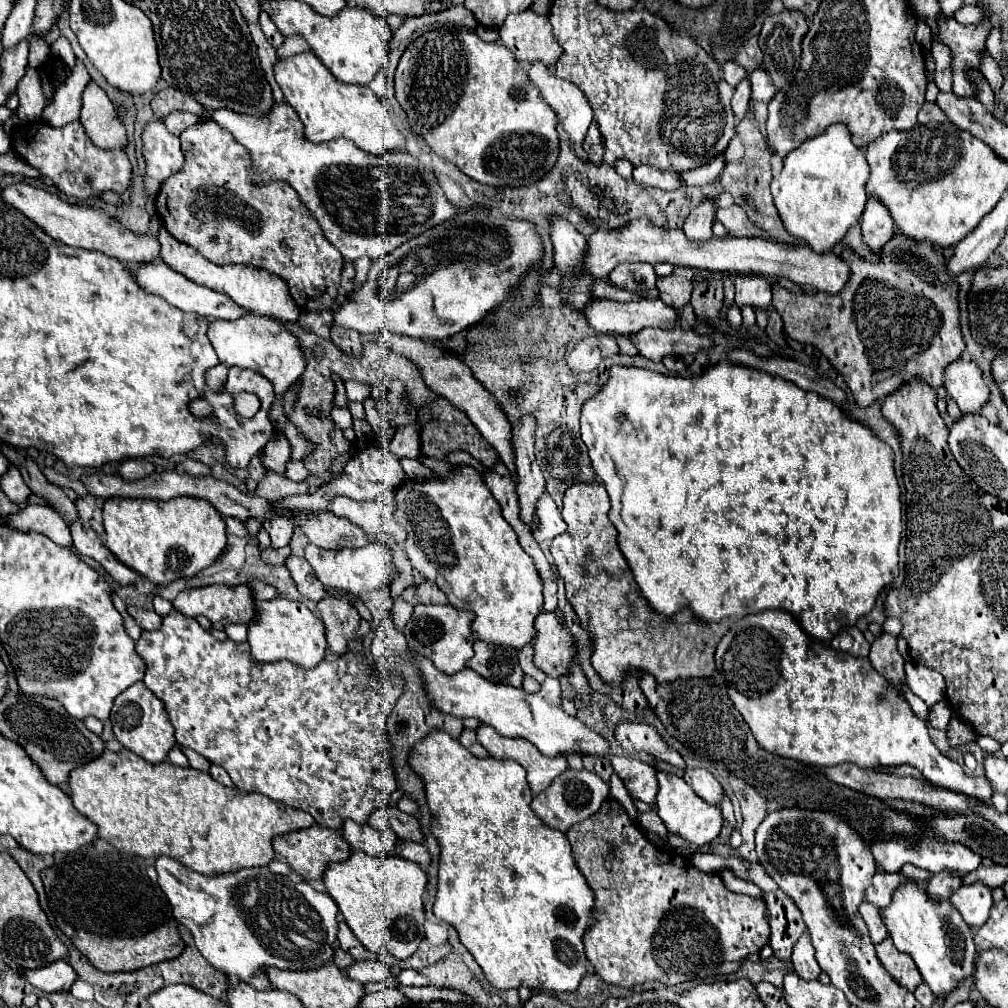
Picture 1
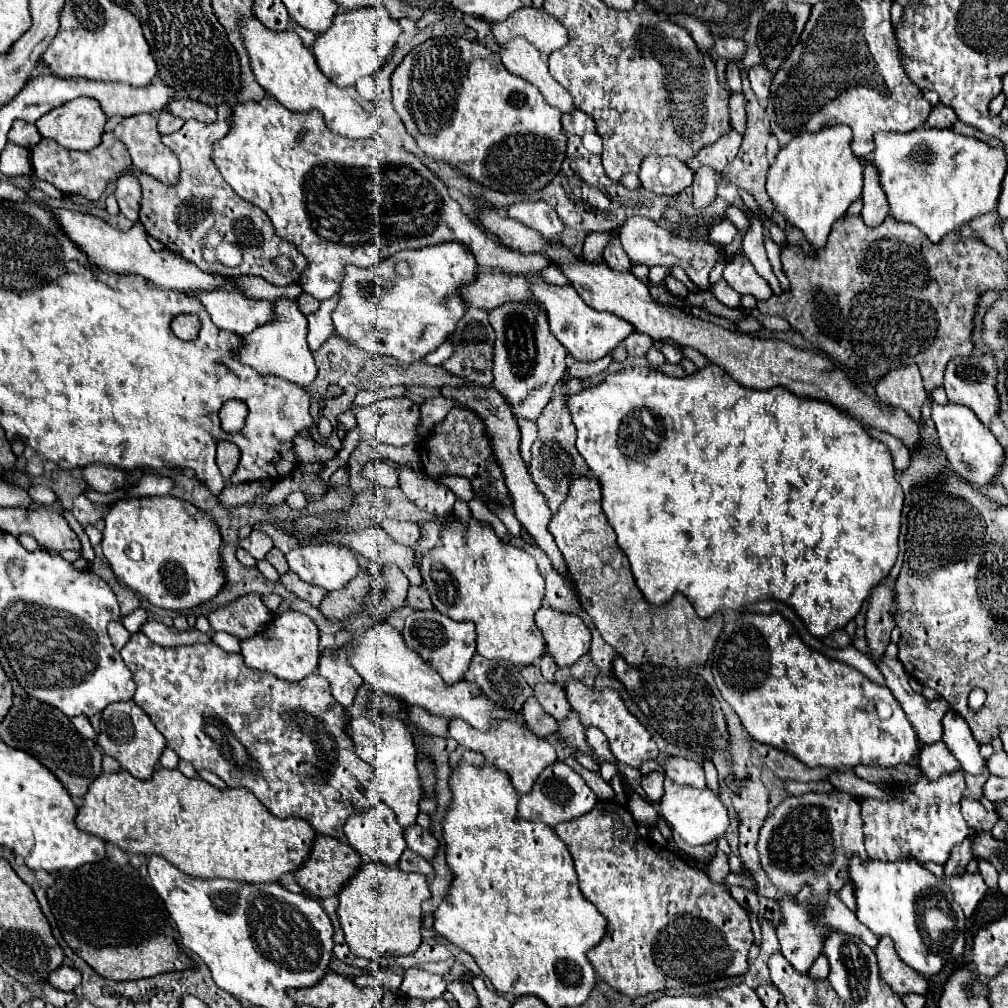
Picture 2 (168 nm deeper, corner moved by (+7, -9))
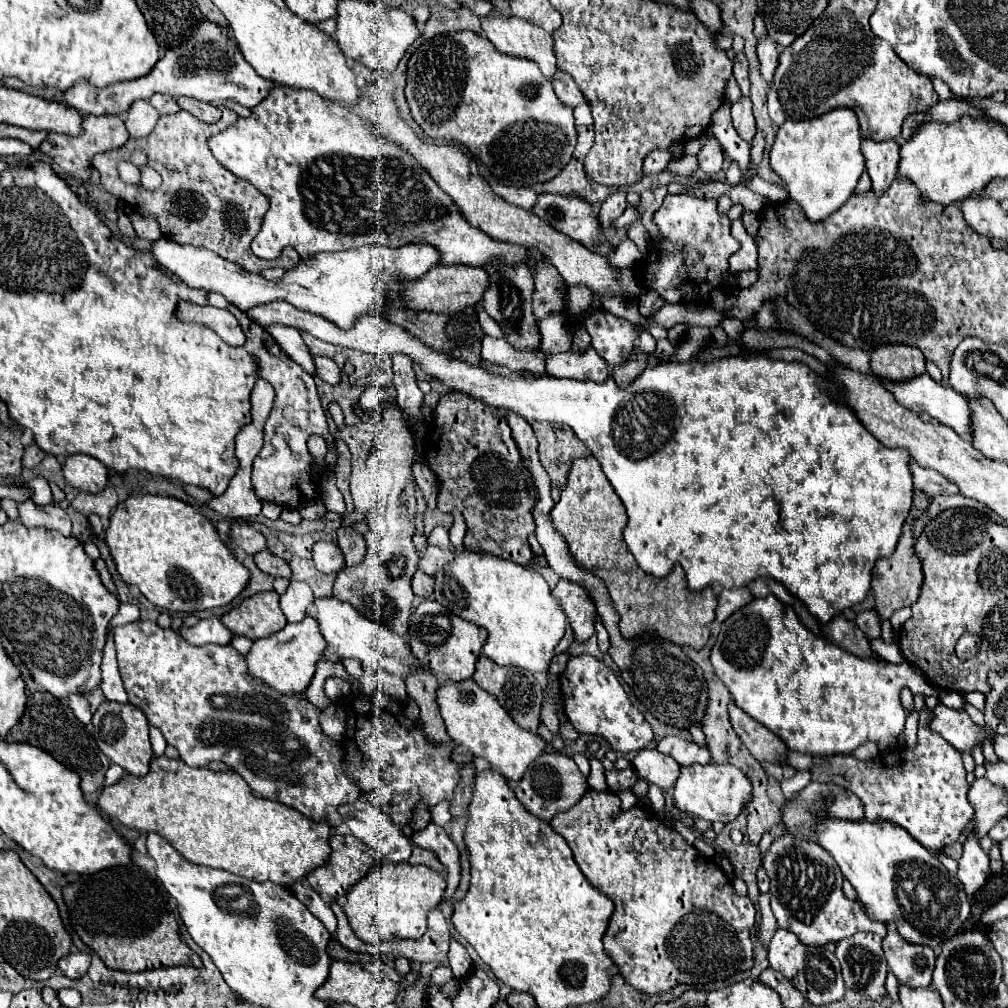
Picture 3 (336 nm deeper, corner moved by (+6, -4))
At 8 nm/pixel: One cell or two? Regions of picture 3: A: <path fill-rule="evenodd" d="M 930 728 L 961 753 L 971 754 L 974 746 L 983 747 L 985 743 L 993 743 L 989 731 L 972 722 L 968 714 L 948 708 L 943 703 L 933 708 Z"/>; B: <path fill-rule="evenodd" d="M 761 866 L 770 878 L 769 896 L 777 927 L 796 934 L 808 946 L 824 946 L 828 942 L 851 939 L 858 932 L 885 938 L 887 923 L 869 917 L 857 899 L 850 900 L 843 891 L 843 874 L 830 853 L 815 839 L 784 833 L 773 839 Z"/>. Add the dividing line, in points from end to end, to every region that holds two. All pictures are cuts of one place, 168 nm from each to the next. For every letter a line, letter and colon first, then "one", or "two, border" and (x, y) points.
A: one
B: one

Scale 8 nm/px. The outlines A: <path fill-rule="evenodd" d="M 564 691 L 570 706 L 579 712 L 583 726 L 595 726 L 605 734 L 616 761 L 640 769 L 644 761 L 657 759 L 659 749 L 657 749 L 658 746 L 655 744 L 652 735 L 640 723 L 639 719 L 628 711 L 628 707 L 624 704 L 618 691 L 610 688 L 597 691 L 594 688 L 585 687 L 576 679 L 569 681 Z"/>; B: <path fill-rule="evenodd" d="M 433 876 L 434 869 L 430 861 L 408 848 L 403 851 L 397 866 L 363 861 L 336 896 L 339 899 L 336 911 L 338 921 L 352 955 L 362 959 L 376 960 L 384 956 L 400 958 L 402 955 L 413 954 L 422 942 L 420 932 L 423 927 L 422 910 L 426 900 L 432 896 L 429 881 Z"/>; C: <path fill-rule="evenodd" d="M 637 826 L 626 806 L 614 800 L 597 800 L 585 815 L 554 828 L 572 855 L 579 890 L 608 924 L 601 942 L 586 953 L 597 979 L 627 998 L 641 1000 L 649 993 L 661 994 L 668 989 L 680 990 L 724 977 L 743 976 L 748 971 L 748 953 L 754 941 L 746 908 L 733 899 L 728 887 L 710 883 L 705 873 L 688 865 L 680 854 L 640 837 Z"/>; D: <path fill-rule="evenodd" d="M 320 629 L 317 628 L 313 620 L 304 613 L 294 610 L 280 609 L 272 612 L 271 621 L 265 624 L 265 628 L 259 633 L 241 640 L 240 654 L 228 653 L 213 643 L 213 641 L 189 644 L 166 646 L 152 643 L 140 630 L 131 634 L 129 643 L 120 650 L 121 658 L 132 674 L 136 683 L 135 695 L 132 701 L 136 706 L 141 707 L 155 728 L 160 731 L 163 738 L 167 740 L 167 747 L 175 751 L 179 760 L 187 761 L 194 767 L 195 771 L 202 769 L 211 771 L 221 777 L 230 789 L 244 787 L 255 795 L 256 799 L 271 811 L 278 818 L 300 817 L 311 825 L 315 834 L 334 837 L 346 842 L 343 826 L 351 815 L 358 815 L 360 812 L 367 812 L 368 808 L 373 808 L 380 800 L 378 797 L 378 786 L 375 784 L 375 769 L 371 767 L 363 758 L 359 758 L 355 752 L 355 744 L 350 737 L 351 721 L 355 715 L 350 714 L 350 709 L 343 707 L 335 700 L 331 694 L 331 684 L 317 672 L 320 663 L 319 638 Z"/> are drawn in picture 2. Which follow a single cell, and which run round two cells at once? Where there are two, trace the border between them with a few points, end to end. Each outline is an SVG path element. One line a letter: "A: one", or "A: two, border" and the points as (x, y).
A: one
B: two, border (395, 866), (403, 871), (418, 872), (429, 880)
C: one
D: two, border (241, 654), (243, 661), (250, 668), (271, 672), (285, 680), (299, 681), (316, 671)

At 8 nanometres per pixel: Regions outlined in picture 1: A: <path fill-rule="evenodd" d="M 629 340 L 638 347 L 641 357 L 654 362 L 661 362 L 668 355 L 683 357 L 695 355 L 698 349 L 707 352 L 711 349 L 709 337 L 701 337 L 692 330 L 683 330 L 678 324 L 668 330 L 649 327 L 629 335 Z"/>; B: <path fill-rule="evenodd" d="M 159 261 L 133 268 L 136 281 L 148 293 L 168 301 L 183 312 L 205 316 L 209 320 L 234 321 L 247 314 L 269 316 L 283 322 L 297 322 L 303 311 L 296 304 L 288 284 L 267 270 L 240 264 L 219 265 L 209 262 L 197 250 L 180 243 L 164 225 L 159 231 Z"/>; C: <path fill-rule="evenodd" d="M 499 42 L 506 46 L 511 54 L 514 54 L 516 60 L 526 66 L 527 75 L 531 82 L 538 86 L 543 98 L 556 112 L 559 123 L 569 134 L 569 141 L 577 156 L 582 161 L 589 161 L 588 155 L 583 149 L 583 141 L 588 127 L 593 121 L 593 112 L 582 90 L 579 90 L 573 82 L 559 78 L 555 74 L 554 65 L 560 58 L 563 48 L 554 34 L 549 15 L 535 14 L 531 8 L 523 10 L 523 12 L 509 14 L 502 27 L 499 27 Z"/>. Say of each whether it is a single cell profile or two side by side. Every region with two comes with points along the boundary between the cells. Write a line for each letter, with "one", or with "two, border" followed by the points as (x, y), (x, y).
A: one
B: two, border (160, 260), (163, 260), (197, 283), (217, 291), (222, 291), (251, 312)
C: two, border (553, 65), (547, 65), (543, 61), (535, 60), (526, 66)

